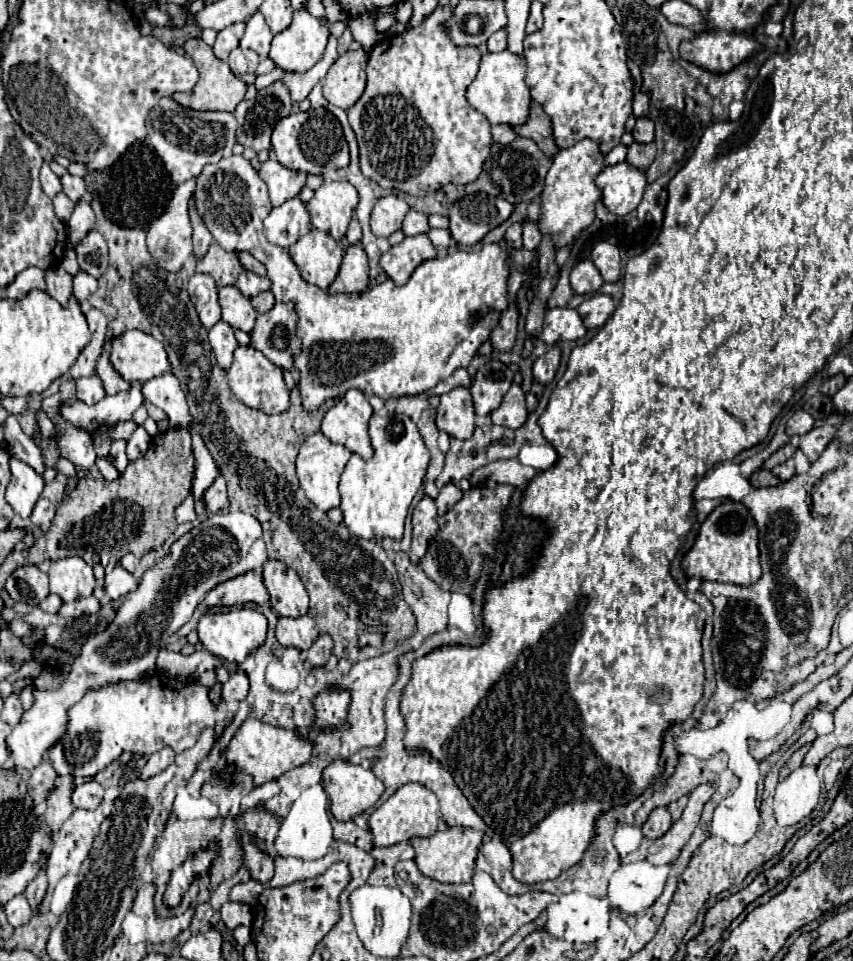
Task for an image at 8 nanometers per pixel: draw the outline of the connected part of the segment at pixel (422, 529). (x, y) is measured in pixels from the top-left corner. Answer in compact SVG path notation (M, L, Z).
M422 497L418 501L412 513L412 525L414 525L414 535L412 535L410 561L418 563L428 549L428 541L438 533L438 511L434 499Z

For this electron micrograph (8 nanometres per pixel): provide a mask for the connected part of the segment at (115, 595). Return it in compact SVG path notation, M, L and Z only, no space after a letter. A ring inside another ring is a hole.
M116 565L112 571L106 573L104 591L106 591L106 597L108 599L114 599L116 601L116 599L120 599L120 597L136 591L136 587L138 587L138 581L122 565Z

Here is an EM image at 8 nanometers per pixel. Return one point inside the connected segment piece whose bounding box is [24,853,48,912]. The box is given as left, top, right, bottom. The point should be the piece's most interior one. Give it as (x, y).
(35, 892)

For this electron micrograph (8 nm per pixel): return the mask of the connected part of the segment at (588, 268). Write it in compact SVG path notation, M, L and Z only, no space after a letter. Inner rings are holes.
M584 259L584 261L576 263L572 273L570 273L570 285L578 295L596 293L602 287L602 283L604 283L602 275L590 259Z

